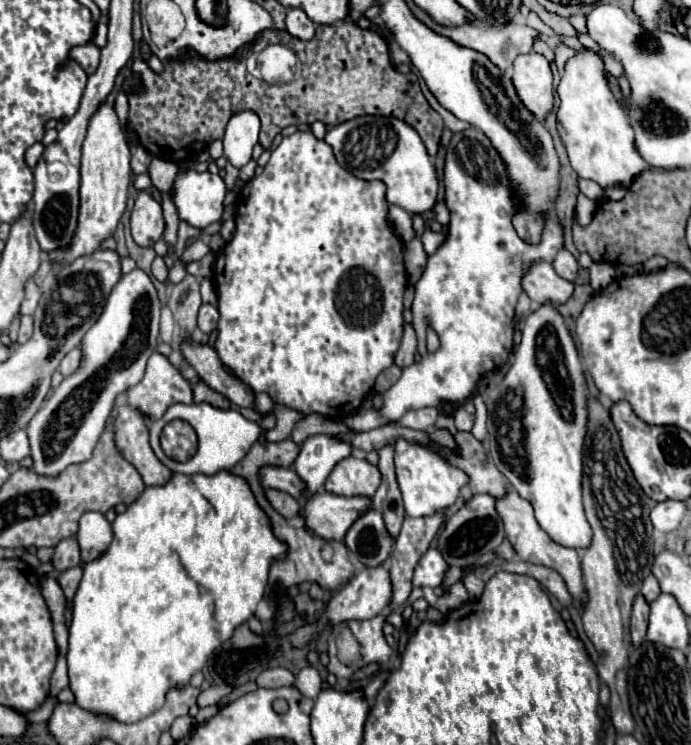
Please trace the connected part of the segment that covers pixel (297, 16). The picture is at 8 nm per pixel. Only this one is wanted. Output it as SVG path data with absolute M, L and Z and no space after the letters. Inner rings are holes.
M289 8L285 24L287 24L287 32L299 40L311 40L315 34L315 24L301 8Z

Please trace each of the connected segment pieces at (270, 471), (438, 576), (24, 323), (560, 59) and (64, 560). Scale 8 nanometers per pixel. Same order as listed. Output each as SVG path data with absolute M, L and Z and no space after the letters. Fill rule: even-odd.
M263 466L259 468L259 482L265 488L275 488L291 494L293 498L301 498L303 494L303 482L295 474L293 468L279 468L279 466Z
M429 548L419 564L415 566L415 574L413 574L413 586L431 586L437 588L443 578L445 578L445 570L447 570L447 562L443 560L443 556L439 554L437 548Z
M21 316L19 326L19 344L25 344L33 334L33 316Z
M557 44L553 52L555 52L555 64L557 64L561 70L563 70L565 62L575 54L575 50L573 50L573 48L569 48L567 44Z
M71 536L71 538L65 538L63 542L59 542L55 546L55 554L53 554L51 562L55 564L55 568L59 572L73 568L73 566L79 566L81 564L81 550L79 550L77 538Z

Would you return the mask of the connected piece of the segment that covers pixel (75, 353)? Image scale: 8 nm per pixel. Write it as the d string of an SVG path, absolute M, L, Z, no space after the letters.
M75 348L63 358L63 362L59 366L59 372L63 376L71 376L71 374L75 374L75 370L79 370L79 362L81 362L81 350Z

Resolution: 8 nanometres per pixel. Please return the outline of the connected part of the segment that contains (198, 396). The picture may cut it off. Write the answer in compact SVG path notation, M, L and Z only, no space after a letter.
M201 380L193 386L193 402L207 402L207 404L211 404L211 406L215 406L215 408L221 408L221 410L227 410L229 404L231 404L223 394L211 390L211 388L209 388L207 384L203 384Z

